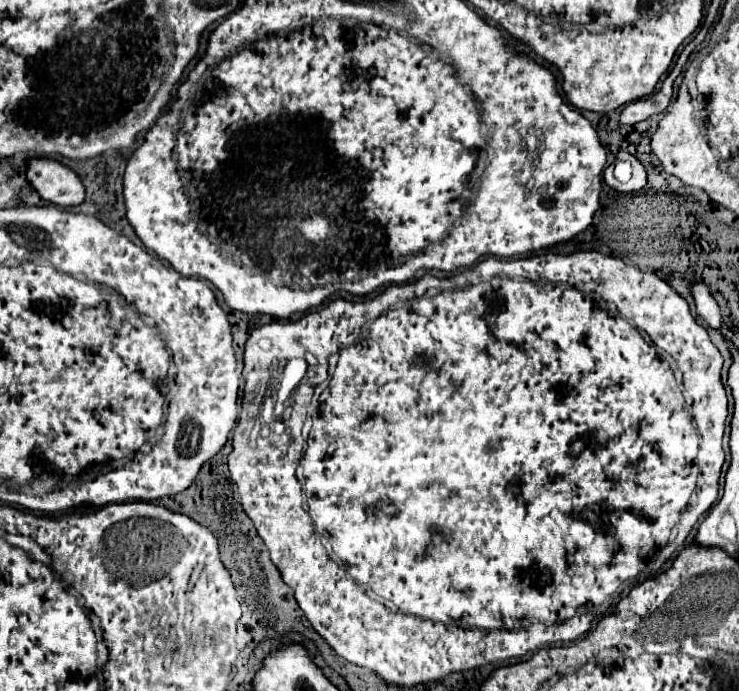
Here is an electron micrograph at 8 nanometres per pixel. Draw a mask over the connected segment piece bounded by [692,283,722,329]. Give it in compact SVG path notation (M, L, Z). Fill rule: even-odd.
M694 283L692 295L694 295L694 301L696 301L696 309L698 309L698 313L704 317L704 321L706 321L710 327L718 329L720 323L722 323L722 317L720 317L718 303L714 301L714 297L712 297L710 291L708 291L708 285L704 285L704 283Z

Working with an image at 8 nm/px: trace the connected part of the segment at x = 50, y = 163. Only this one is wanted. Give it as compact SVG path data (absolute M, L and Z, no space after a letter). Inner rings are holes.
M28 159L26 179L38 195L58 207L74 207L84 201L80 177L56 159Z

